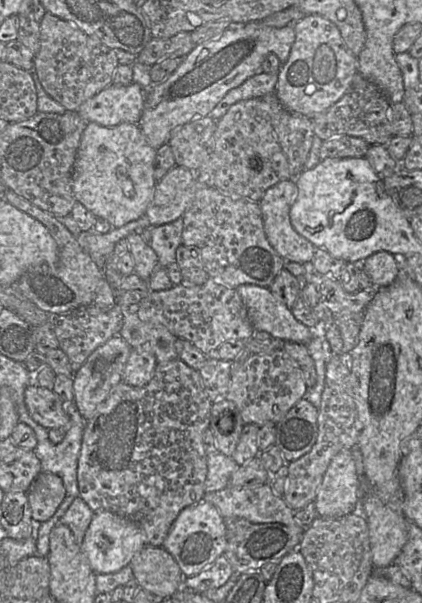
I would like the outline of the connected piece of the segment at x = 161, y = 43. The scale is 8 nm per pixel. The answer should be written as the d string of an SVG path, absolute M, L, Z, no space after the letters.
M179 32L165 39L151 38L136 61L152 66L166 58L185 57L196 45L190 32Z

